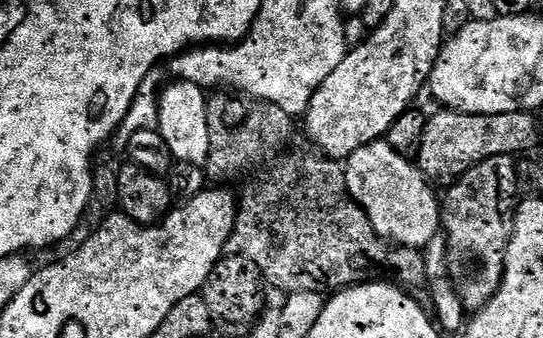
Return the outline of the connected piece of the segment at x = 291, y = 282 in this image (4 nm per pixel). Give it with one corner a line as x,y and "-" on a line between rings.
215,92
208,97
209,152
205,163
208,179
243,178
262,166
272,165
264,174
257,175
244,188
243,198
241,194
238,199
235,227
227,241
226,253
240,254
242,258
253,260
253,264
261,268
266,285
276,286
287,294
338,292
346,290
348,286
358,286
378,279
382,275
384,279
400,286
410,298
417,300
426,314
434,315
433,288
425,268
424,251
389,244
378,234
369,216
355,203
349,192
347,171
342,161
329,158
314,149
283,154
283,149
295,138
295,122
292,114
277,108
277,104
263,102
259,98
236,96
231,92

